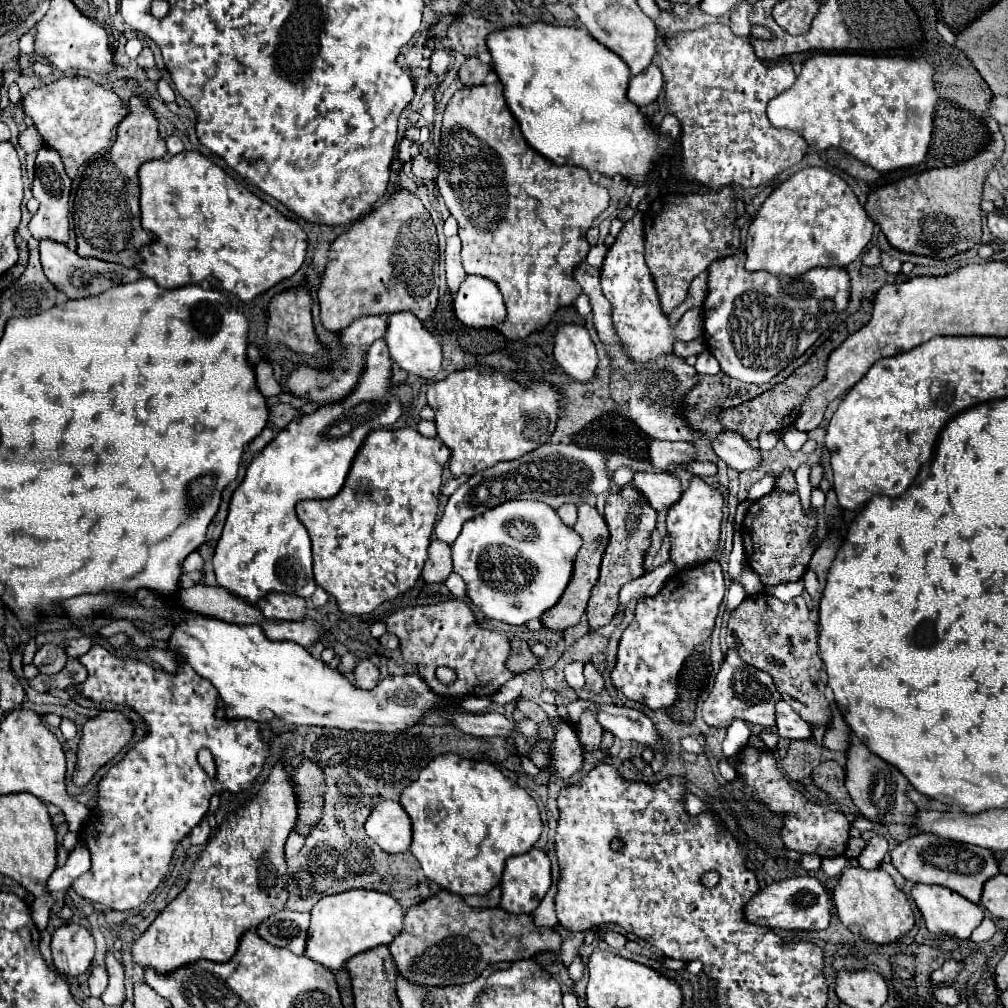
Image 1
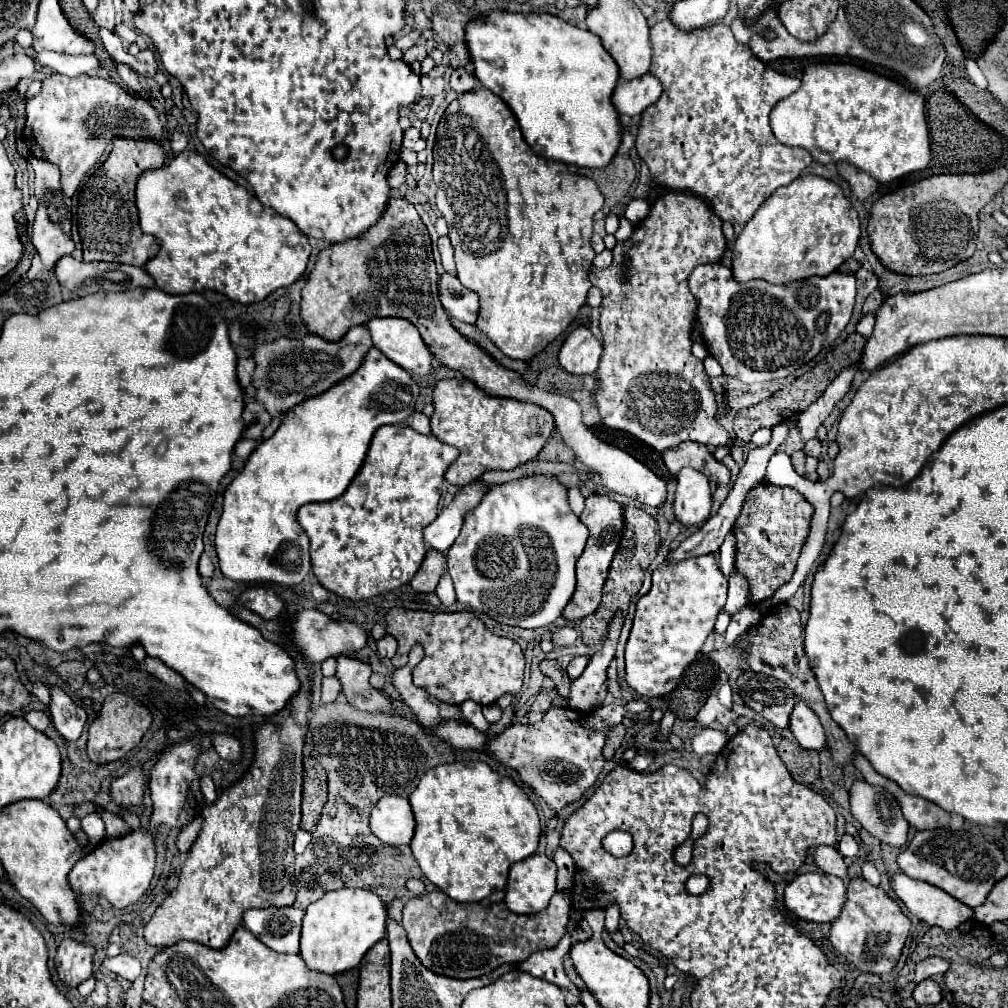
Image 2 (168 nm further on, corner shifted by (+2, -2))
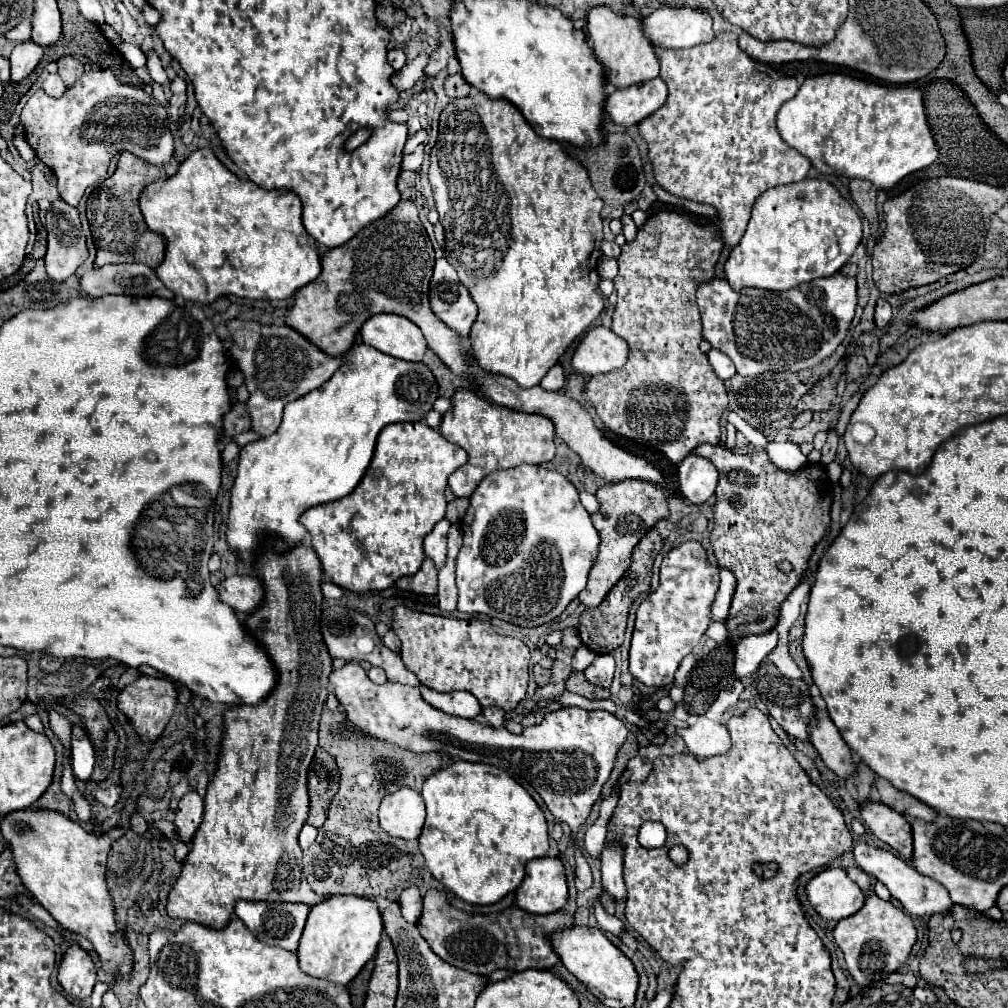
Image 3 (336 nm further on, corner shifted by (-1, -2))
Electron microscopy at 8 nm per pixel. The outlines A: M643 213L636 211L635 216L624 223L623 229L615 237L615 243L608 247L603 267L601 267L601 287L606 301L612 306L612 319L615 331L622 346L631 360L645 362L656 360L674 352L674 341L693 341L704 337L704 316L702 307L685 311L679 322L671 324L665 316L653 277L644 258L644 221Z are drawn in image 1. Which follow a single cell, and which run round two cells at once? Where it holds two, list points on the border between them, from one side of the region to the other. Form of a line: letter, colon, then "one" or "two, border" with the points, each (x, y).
A: one

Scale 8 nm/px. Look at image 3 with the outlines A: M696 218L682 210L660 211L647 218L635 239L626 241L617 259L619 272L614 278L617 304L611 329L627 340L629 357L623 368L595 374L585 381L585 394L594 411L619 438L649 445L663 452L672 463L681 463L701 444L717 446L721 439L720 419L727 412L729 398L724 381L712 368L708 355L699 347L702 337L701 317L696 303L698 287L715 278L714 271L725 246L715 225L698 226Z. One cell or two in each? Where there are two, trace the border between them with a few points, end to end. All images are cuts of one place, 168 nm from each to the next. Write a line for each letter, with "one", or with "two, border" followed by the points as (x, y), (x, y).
A: one

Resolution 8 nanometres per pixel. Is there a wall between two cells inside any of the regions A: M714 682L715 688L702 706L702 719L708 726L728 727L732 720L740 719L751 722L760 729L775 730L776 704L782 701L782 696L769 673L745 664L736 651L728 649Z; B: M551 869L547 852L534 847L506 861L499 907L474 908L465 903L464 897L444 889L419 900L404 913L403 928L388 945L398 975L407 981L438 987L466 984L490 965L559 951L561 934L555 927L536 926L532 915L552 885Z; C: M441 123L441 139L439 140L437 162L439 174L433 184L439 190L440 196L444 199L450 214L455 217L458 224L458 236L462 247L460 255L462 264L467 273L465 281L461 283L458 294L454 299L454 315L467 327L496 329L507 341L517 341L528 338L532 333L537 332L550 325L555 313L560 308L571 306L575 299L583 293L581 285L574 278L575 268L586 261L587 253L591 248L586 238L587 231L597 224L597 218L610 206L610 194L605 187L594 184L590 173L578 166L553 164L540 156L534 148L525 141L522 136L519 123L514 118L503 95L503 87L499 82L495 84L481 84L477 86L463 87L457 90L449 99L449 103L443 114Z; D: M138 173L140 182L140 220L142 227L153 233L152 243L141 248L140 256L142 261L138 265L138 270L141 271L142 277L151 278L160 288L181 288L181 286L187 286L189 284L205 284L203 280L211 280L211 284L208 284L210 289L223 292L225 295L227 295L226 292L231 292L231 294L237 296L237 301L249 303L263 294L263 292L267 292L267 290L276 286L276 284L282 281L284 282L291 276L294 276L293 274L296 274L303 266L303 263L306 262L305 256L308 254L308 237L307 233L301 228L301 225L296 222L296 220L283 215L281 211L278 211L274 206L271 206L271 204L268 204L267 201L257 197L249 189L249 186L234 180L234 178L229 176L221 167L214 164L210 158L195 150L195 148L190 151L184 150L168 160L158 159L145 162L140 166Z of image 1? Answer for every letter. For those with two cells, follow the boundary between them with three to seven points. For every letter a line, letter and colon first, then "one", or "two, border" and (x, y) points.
A: one
B: two, border (499, 907), (518, 914), (531, 913)
C: two, border (468, 275), (478, 274), (490, 279), (502, 295), (505, 315), (494, 328)
D: one

